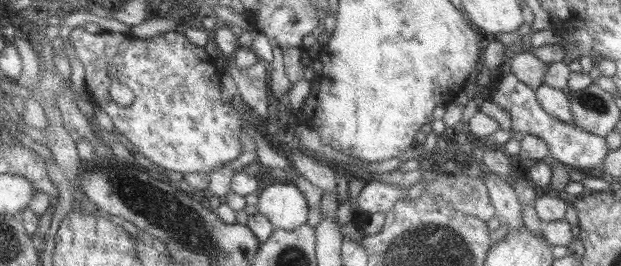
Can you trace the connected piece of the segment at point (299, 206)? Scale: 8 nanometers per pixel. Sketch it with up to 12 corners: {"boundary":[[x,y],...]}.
{"boundary":[[292,183],[262,185],[255,206],[274,228],[294,230],[310,210]]}

